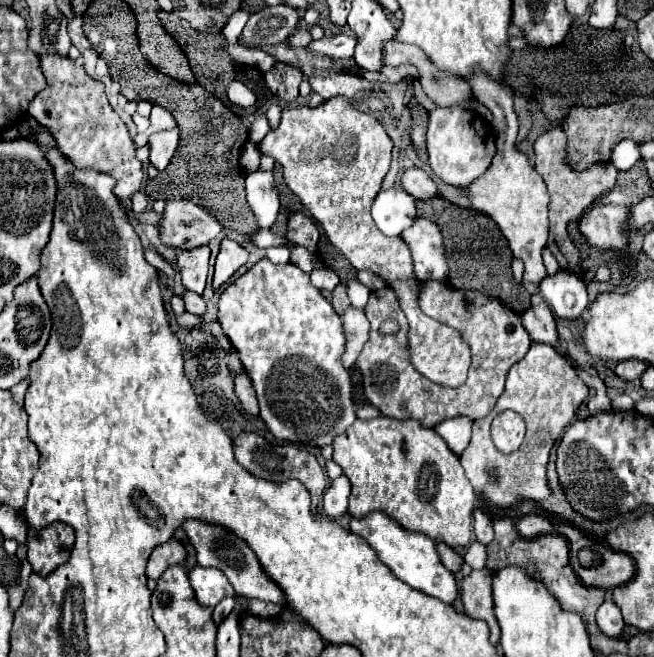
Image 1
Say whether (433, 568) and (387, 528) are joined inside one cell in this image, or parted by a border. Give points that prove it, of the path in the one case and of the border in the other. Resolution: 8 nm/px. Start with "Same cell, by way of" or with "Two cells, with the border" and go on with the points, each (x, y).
Same cell, by way of (420, 559)

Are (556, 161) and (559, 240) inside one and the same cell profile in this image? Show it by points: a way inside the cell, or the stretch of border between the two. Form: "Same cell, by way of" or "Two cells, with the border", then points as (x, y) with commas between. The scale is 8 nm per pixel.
Same cell, by way of (574, 211), (560, 225)

